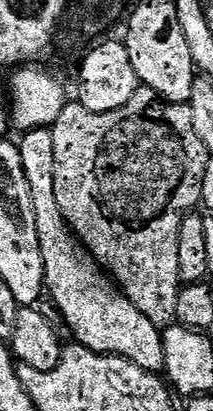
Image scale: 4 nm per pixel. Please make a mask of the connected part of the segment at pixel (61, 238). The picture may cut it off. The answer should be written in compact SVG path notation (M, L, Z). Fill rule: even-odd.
M33 128L18 144L24 162L28 190L32 190L32 210L36 210L36 231L40 234L40 254L44 254L45 291L54 299L60 315L74 331L73 339L103 356L123 356L136 366L155 374L165 373L162 332L132 306L121 288L103 272L94 255L78 239L60 214L56 202L56 158L50 128Z

